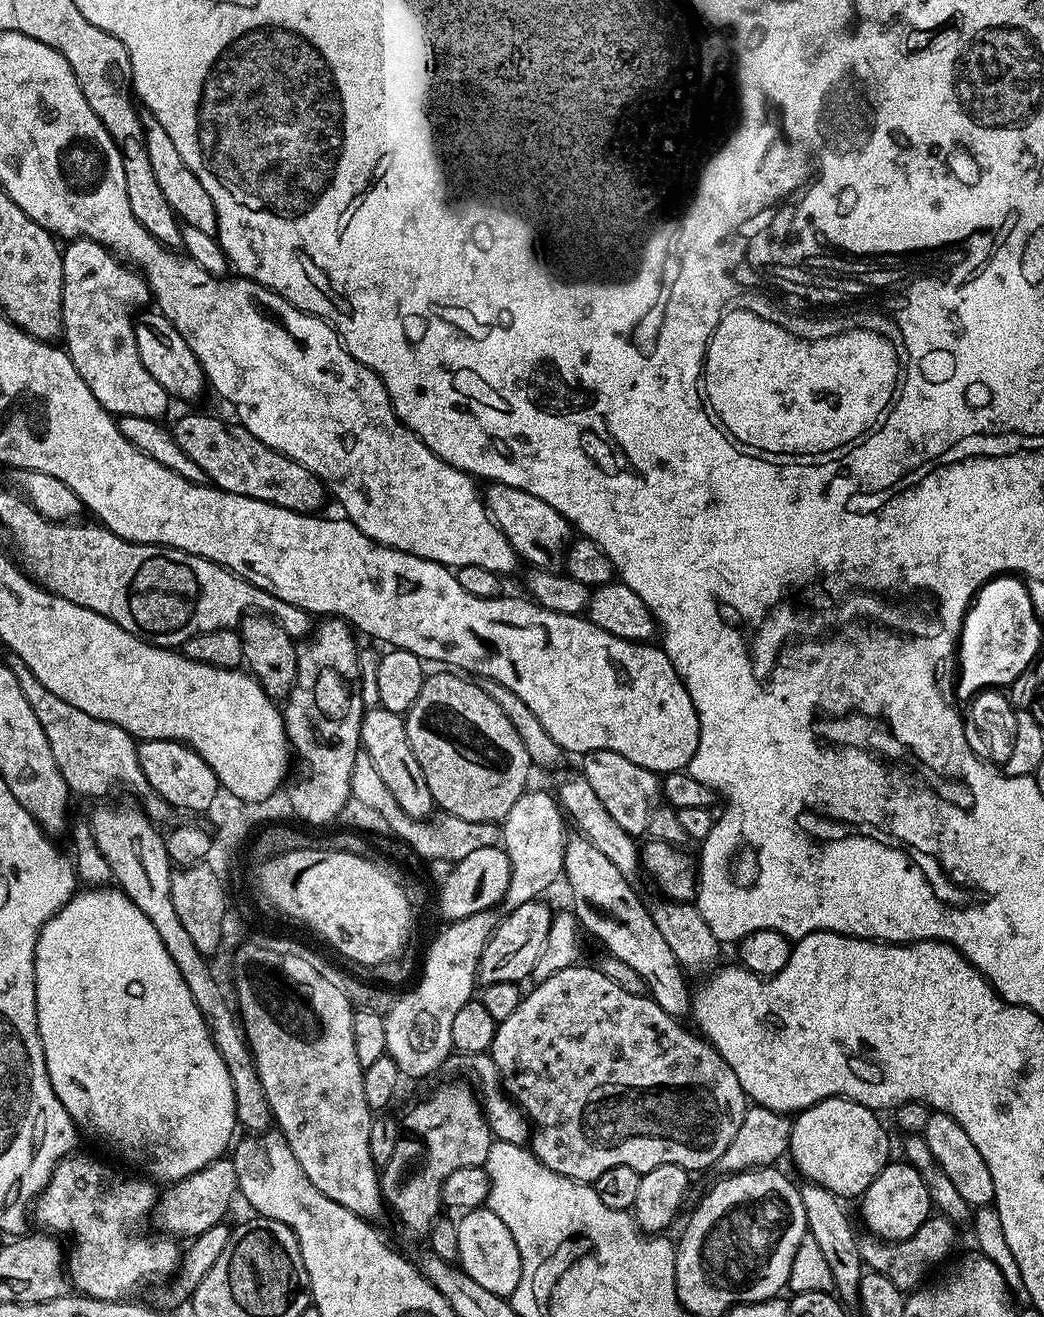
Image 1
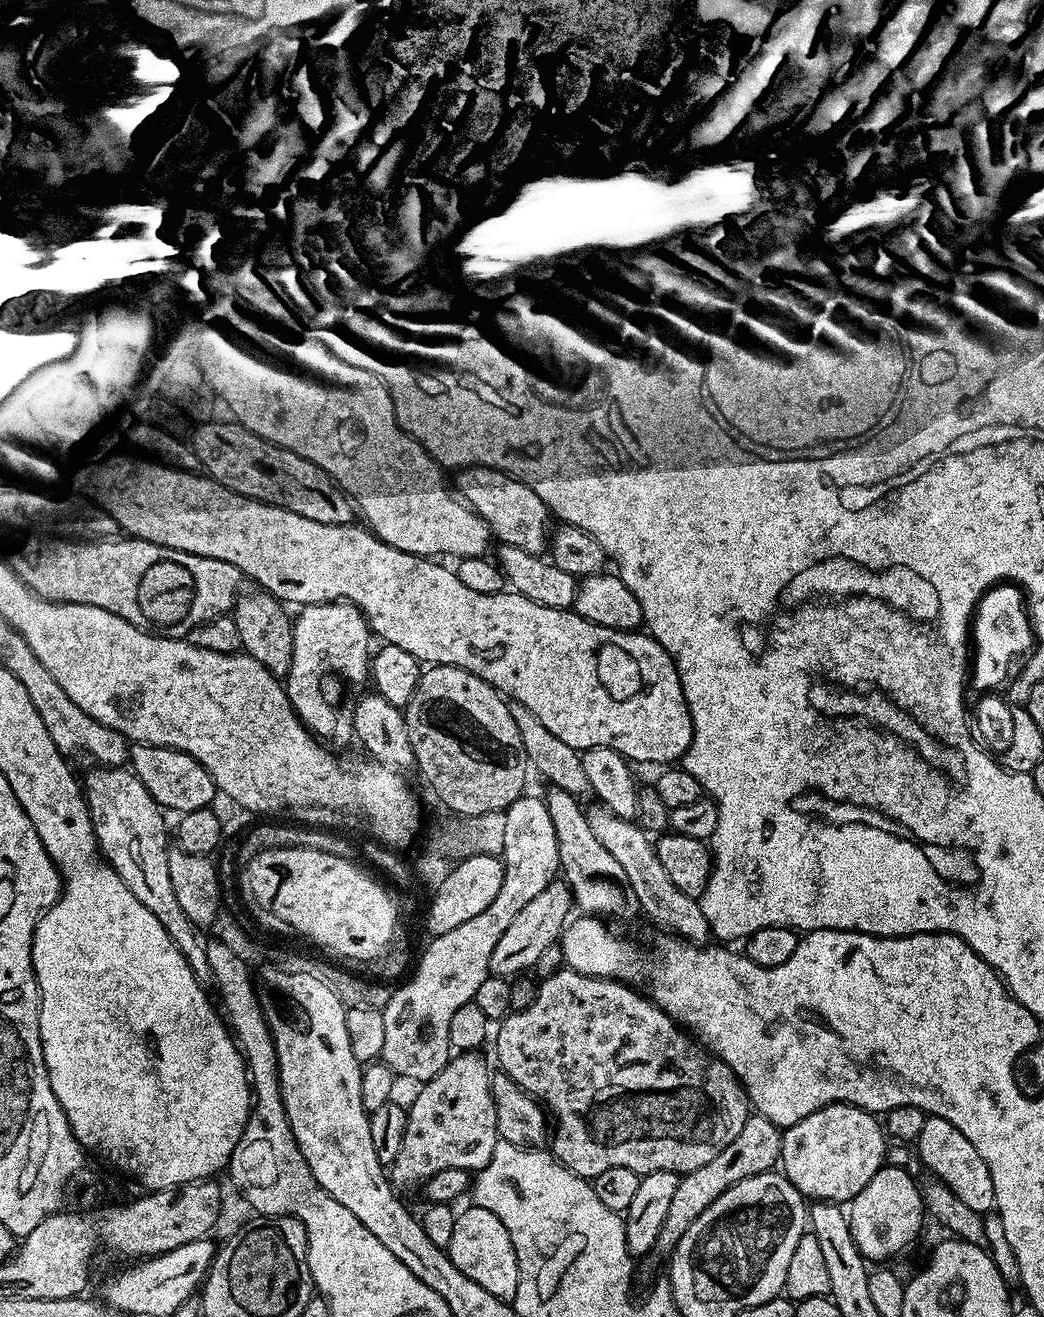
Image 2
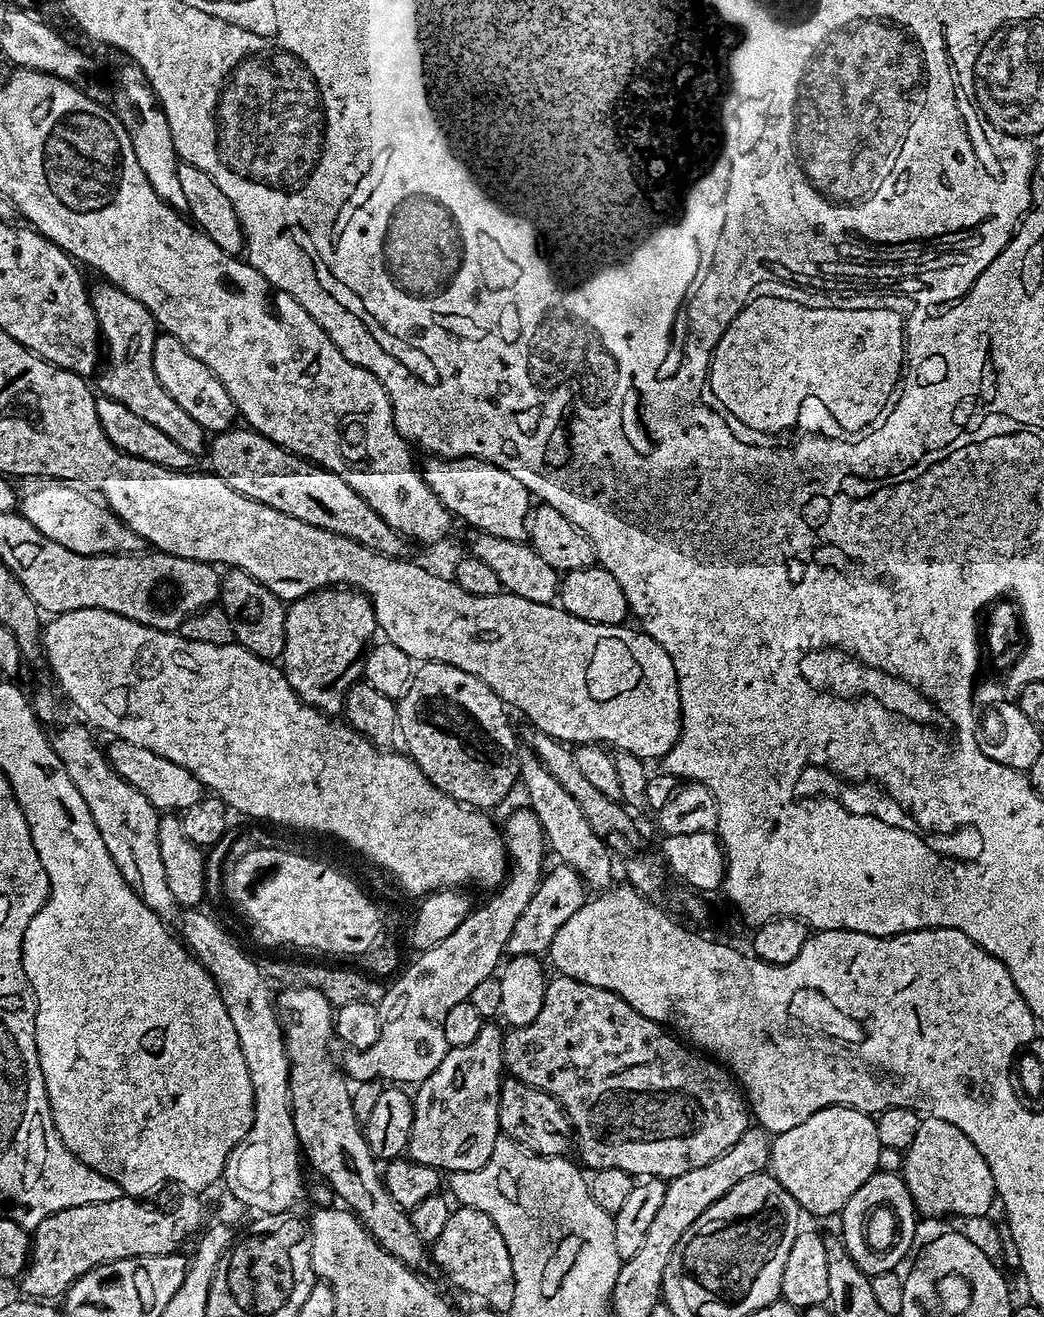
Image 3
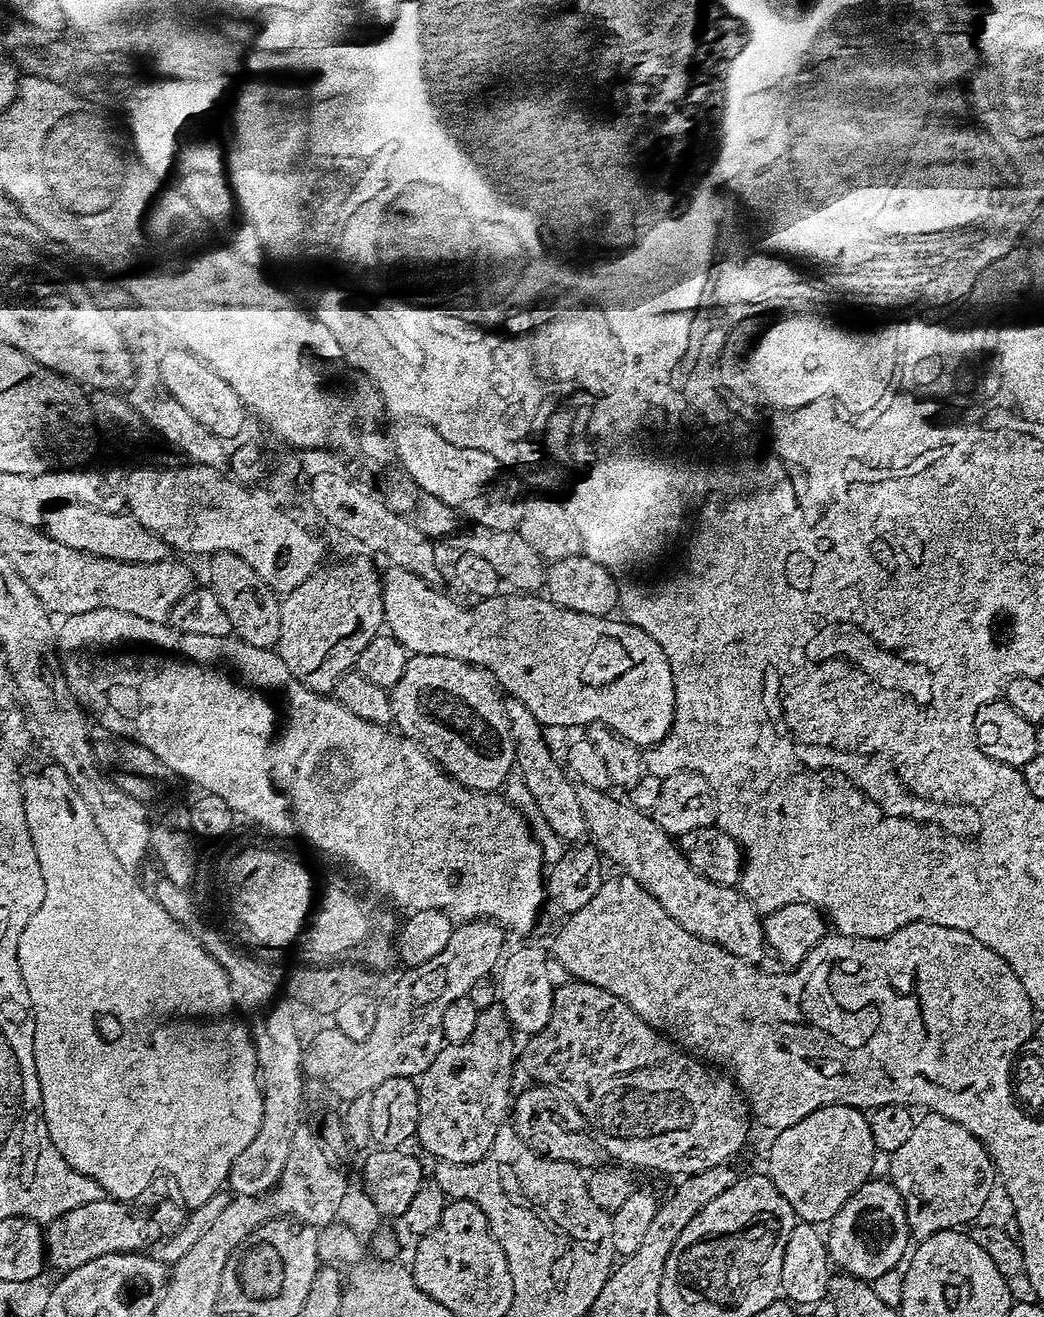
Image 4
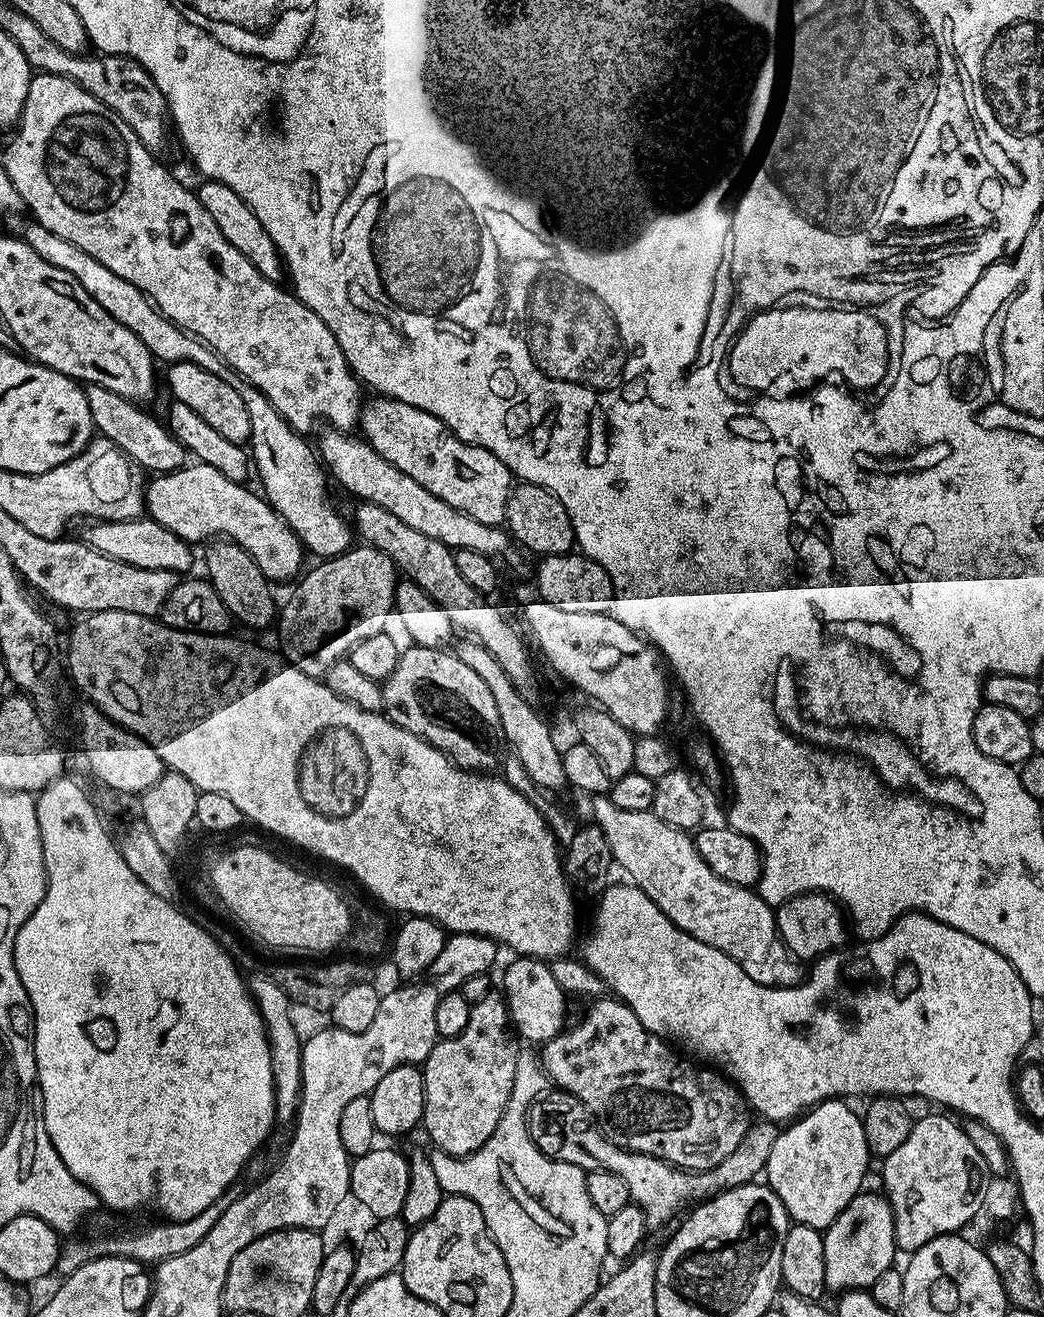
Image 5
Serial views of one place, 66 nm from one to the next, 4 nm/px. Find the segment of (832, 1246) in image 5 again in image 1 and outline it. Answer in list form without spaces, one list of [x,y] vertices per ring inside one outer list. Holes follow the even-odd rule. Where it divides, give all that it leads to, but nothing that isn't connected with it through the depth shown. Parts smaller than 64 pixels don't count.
[[[907,1162],[885,1164],[883,1170],[874,1178],[874,1182],[870,1182],[870,1186],[864,1191],[859,1204],[865,1226],[876,1235],[876,1238],[884,1242],[905,1240],[913,1236],[918,1226],[928,1221],[934,1208],[922,1174],[914,1165]]]

